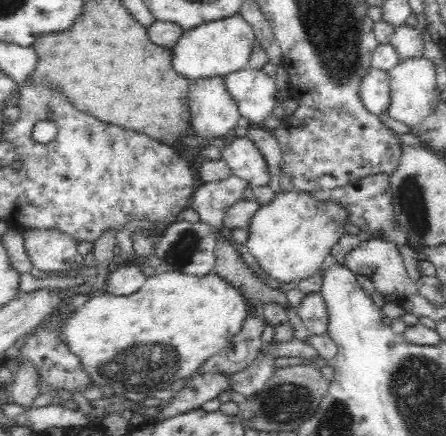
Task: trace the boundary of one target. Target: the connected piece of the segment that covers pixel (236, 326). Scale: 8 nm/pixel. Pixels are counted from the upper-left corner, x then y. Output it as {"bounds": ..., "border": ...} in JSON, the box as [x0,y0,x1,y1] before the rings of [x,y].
{"bounds":[59,271,251,395],"border":[[[161,271],[153,276],[148,276],[145,282],[140,286],[140,289],[136,293],[130,295],[112,295],[105,289],[100,289],[93,294],[89,295],[87,301],[81,307],[76,307],[72,313],[64,321],[62,329],[59,330],[59,339],[64,342],[65,347],[73,353],[80,362],[82,369],[86,377],[91,381],[92,386],[99,388],[110,387],[112,393],[115,395],[124,394],[127,392],[140,392],[140,393],[152,393],[164,388],[170,388],[171,384],[183,377],[194,375],[198,367],[200,367],[204,361],[210,359],[213,355],[220,353],[224,347],[229,346],[230,339],[236,335],[243,326],[248,314],[251,311],[246,306],[245,299],[241,296],[241,293],[235,287],[232,287],[228,282],[224,281],[221,277],[218,277],[214,272],[198,277],[196,275],[186,275],[178,271]]]}

